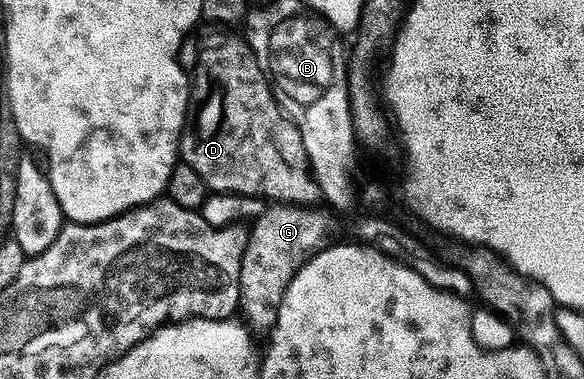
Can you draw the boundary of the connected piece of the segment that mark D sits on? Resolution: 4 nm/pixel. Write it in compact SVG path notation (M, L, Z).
M242 37L237 39L226 39L223 43L218 43L215 47L210 47L198 59L198 72L193 72L192 86L190 89L190 110L186 117L186 127L182 130L182 141L180 144L180 159L181 162L191 166L203 178L207 188L211 192L221 193L227 191L228 193L236 193L237 195L256 195L260 199L273 201L278 205L301 205L306 208L313 208L314 202L319 202L322 199L322 191L318 187L318 183L314 180L314 174L310 172L310 162L306 156L306 150L302 144L302 138L298 132L297 123L286 119L282 116L283 108L280 106L278 100L275 98L275 90L268 78L267 72L262 70L257 64L256 57L252 49Z

